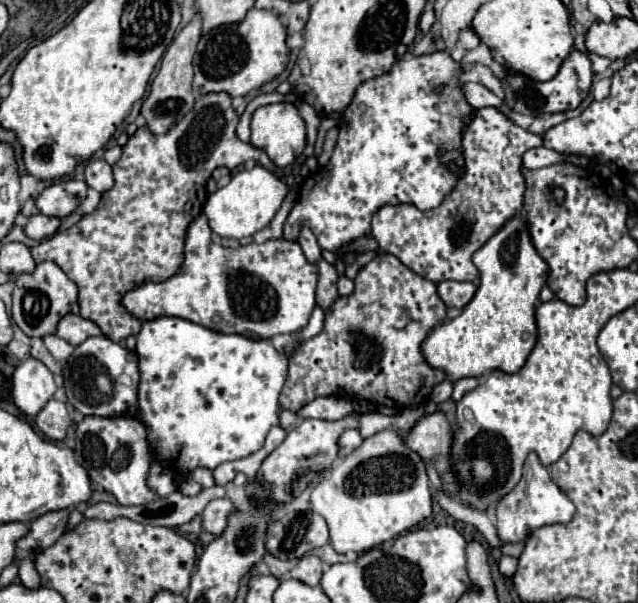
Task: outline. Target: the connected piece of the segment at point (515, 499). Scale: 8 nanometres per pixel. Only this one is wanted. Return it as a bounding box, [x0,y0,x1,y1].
[496,453,576,543]

